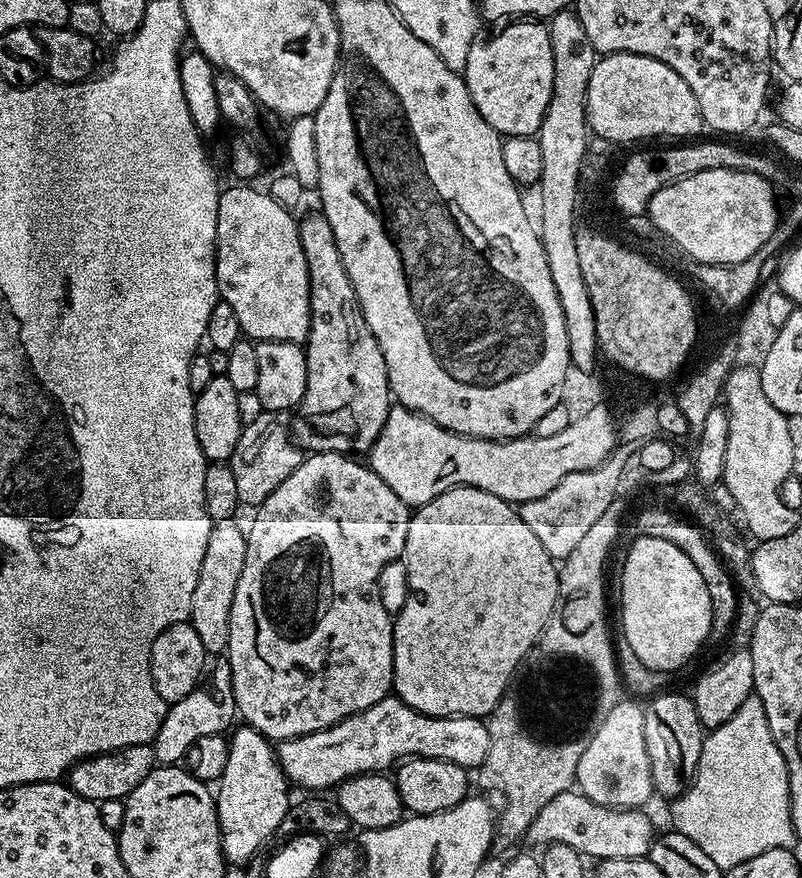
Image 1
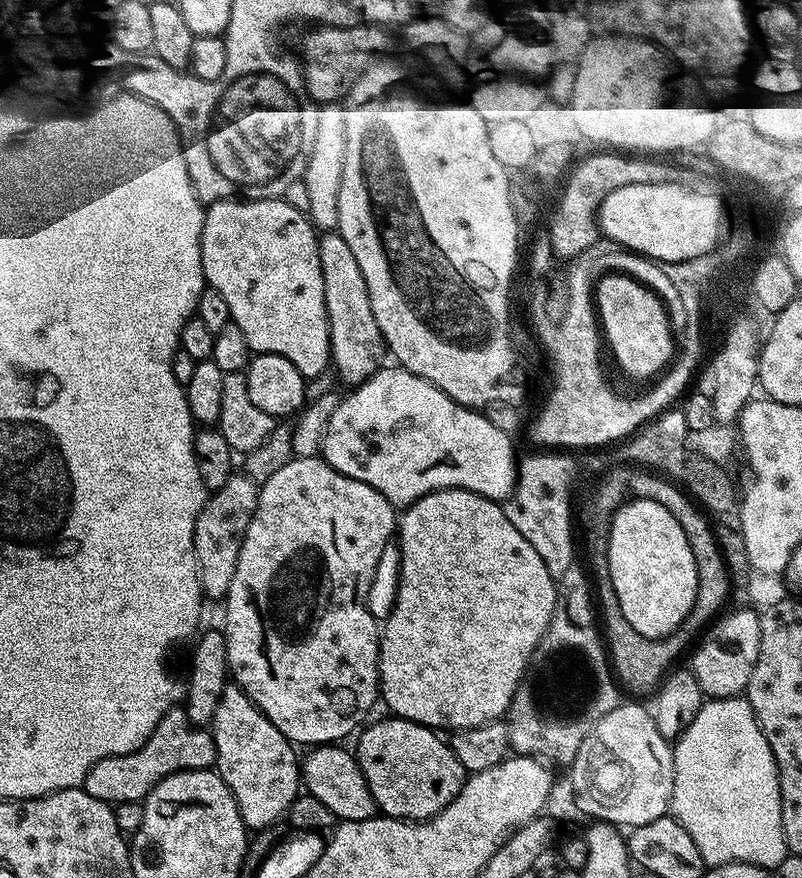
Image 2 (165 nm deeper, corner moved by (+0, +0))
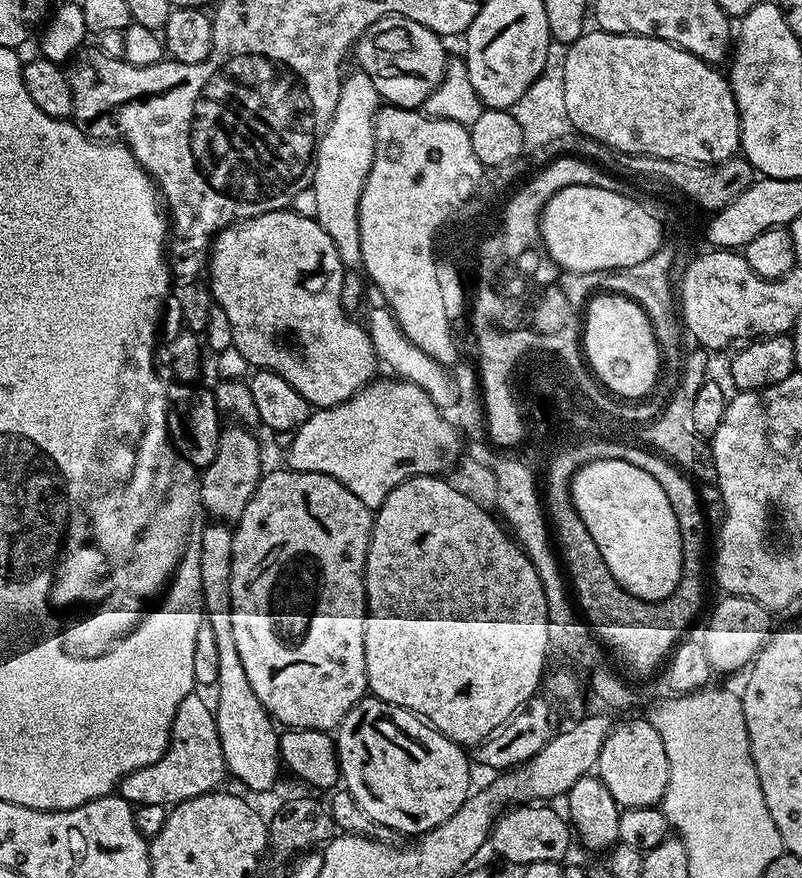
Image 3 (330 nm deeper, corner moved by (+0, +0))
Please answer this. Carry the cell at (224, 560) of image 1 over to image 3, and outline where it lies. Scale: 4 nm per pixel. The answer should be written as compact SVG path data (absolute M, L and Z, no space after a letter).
M239 422L221 427L218 454L214 462L200 473L200 502L203 511L216 522L235 522L242 518L246 502L254 498L254 490L262 475L260 468L260 444L256 441L255 431Z

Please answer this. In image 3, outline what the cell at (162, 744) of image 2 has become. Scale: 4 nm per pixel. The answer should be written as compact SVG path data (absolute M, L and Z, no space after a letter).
M199 694L182 698L172 723L172 738L168 748L150 766L142 766L126 774L118 785L118 794L132 805L171 806L183 800L198 798L207 792L215 792L226 779L226 769L219 741L216 714L211 703L207 704Z

